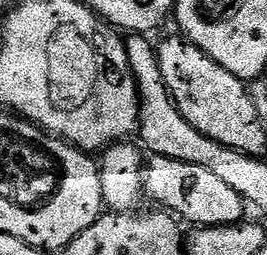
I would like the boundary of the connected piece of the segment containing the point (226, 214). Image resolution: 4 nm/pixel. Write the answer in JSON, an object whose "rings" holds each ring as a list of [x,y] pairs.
{"rings":[[[151,157],[144,166],[145,193],[155,198],[159,207],[173,212],[179,219],[194,222],[195,227],[233,226],[243,221],[247,203],[224,180],[219,180],[208,168],[196,164],[174,162],[170,158]]]}

